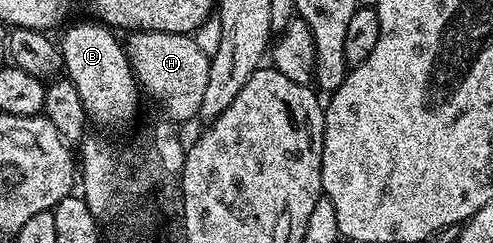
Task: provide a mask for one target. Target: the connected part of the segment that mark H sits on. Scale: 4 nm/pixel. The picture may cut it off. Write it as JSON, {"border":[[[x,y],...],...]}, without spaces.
{"border":[[[132,31],[126,37],[126,52],[132,65],[132,74],[145,94],[148,93],[160,104],[160,109],[169,117],[167,120],[188,121],[199,118],[206,82],[210,79],[210,59],[202,47],[198,47],[195,36],[186,33],[141,33]]]}

